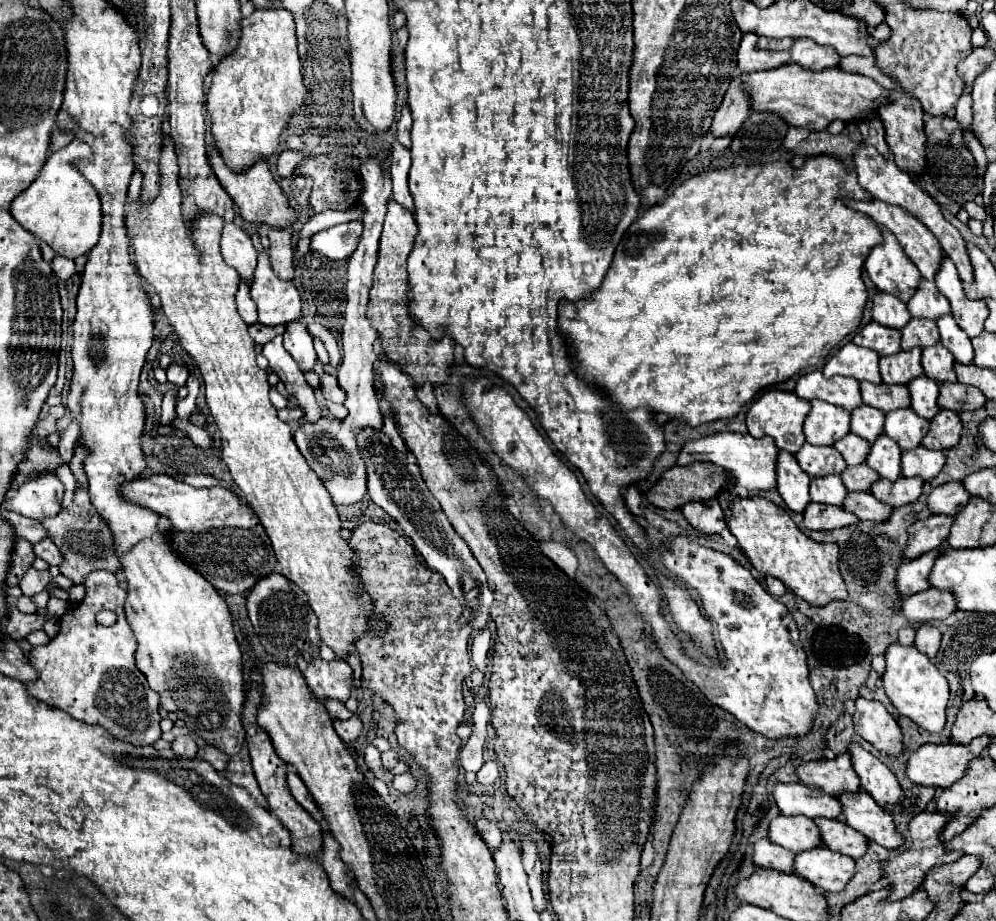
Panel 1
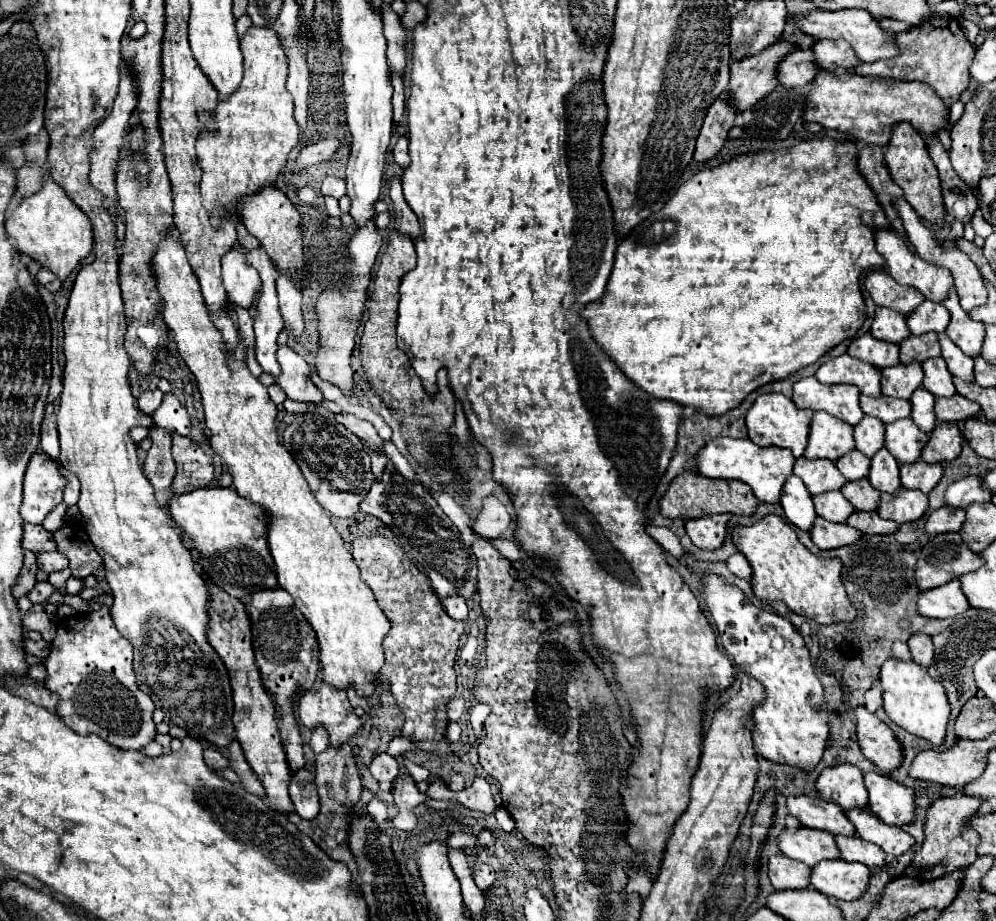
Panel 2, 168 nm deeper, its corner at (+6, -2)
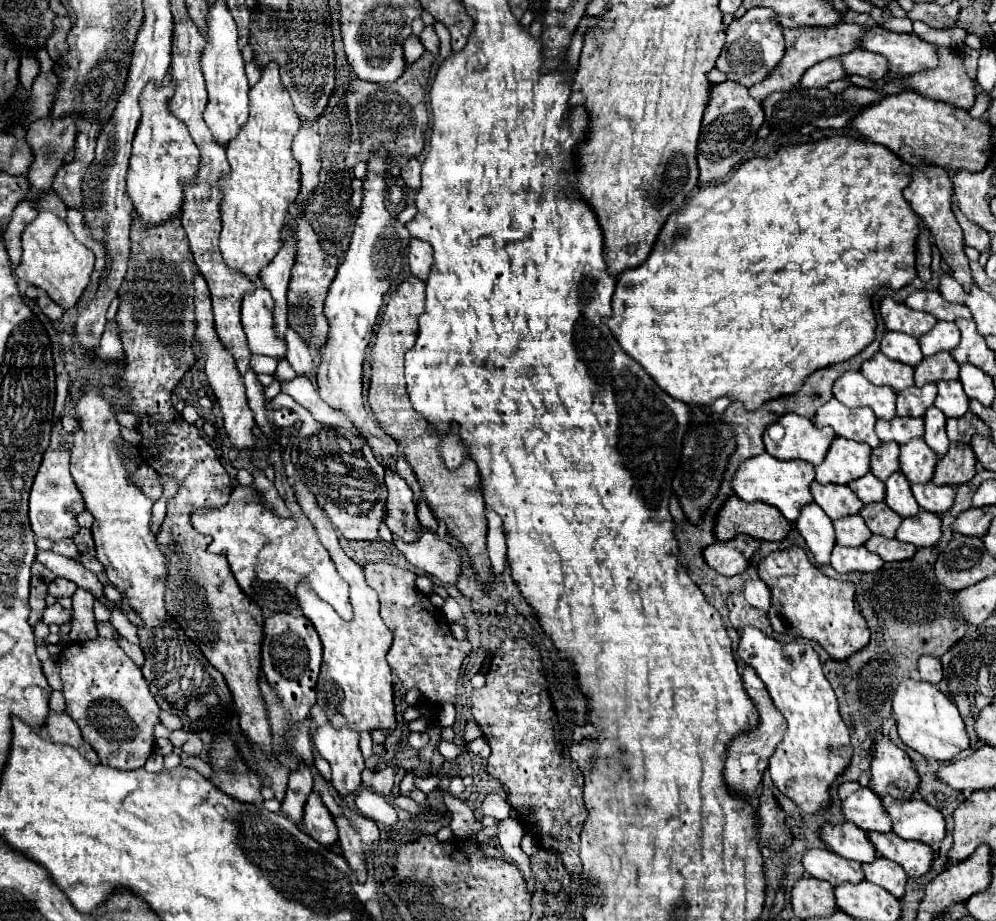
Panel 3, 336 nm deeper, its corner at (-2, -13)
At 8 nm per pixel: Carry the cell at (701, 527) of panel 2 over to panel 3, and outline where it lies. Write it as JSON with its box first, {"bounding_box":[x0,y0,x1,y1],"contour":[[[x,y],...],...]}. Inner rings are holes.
{"bounding_box":[703,535,761,577],"contour":[[[739,535],[739,539],[731,539],[727,543],[713,543],[703,551],[703,557],[709,567],[725,577],[733,577],[743,573],[749,567],[751,557],[761,547],[761,541],[751,539],[747,535]]]}

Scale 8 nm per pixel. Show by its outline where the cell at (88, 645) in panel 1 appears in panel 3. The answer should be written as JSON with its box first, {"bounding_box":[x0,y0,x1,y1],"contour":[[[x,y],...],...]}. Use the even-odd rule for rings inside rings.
{"bounding_box":[59,637,159,771],"contour":[[[97,637],[85,643],[67,645],[59,655],[61,665],[61,681],[63,681],[63,695],[67,699],[67,715],[79,725],[83,739],[97,751],[103,765],[121,771],[135,771],[145,765],[153,751],[153,725],[159,723],[159,705],[155,703],[149,683],[145,681],[141,669],[125,655],[113,639]],[[111,717],[121,719],[121,723],[113,723]],[[131,745],[131,747],[129,747]]]}

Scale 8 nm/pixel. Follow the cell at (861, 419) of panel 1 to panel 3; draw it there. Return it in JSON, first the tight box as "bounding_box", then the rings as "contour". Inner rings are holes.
{"bounding_box":[871,443,899,481],"contour":[[[883,443],[881,447],[873,449],[871,473],[879,481],[887,481],[895,471],[899,471],[899,445],[897,443]]]}

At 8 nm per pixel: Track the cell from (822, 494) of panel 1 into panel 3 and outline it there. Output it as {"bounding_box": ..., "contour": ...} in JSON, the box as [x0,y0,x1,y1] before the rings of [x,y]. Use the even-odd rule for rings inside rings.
{"bounding_box":[833,515,871,547],"contour":[[[849,515],[849,519],[837,519],[833,521],[833,527],[837,533],[837,543],[841,543],[843,547],[861,547],[871,537],[871,531],[859,515]]]}

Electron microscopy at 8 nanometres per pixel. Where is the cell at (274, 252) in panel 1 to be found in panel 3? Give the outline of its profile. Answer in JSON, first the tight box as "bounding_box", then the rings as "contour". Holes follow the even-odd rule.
{"bounding_box":[285,329,313,375],"contour":[[[287,329],[285,341],[287,341],[287,361],[295,369],[295,373],[311,375],[313,373],[313,357],[311,357],[311,351],[305,345],[305,341],[293,329]]]}

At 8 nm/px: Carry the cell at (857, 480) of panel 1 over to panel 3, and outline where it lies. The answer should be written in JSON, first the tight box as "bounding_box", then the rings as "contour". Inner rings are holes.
{"bounding_box":[861,503,903,539],"contour":[[[885,503],[865,505],[861,509],[861,517],[865,519],[865,523],[873,535],[883,535],[887,539],[895,537],[895,531],[903,521],[895,511],[889,511],[889,507],[885,507]]]}

